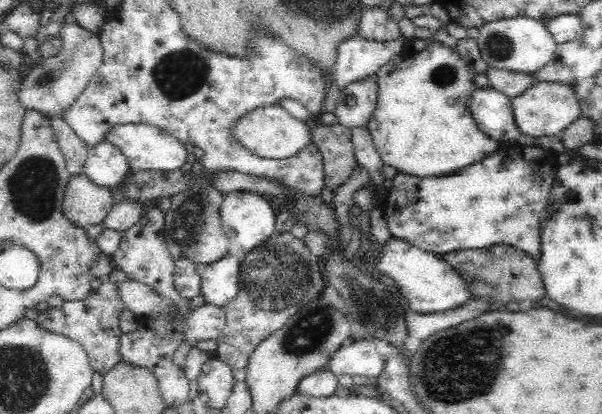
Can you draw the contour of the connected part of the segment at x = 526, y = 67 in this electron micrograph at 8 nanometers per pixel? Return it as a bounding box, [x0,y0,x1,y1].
[474,16,556,73]

